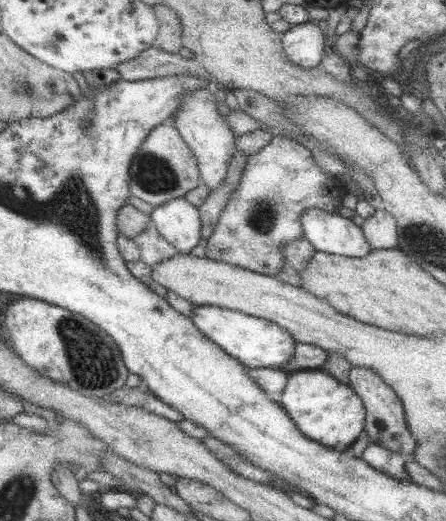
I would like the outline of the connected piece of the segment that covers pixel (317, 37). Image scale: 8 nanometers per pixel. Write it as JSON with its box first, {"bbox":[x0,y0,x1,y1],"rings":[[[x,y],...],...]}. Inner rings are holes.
{"bbox":[282,21,331,68],"rings":[[[316,21],[293,25],[282,34],[283,48],[288,59],[305,68],[318,66],[331,44],[323,24]]]}

